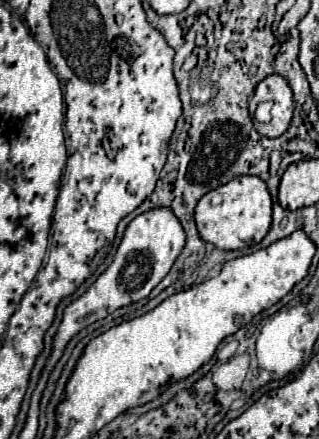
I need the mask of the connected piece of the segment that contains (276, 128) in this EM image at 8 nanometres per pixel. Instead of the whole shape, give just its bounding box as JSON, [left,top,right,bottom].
[248,73,293,137]

